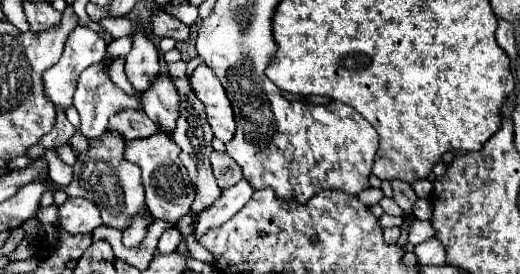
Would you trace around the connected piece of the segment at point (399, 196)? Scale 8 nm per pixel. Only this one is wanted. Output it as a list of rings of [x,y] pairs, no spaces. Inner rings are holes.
[[[396,179],[396,181],[392,181],[390,183],[392,185],[392,189],[394,189],[394,201],[402,207],[402,211],[404,211],[404,215],[410,215],[412,211],[414,211],[414,203],[416,203],[416,193],[414,193],[414,189],[410,187],[410,183],[404,183],[404,181],[400,181],[400,179]]]

